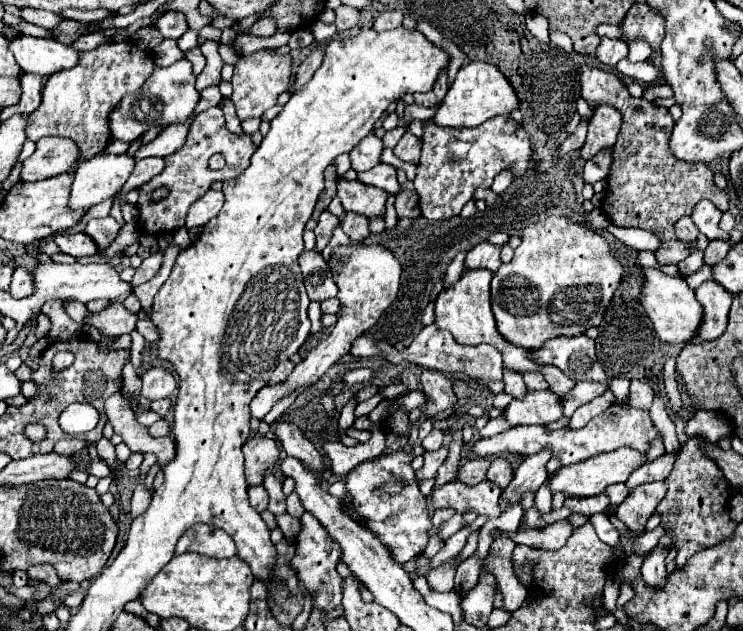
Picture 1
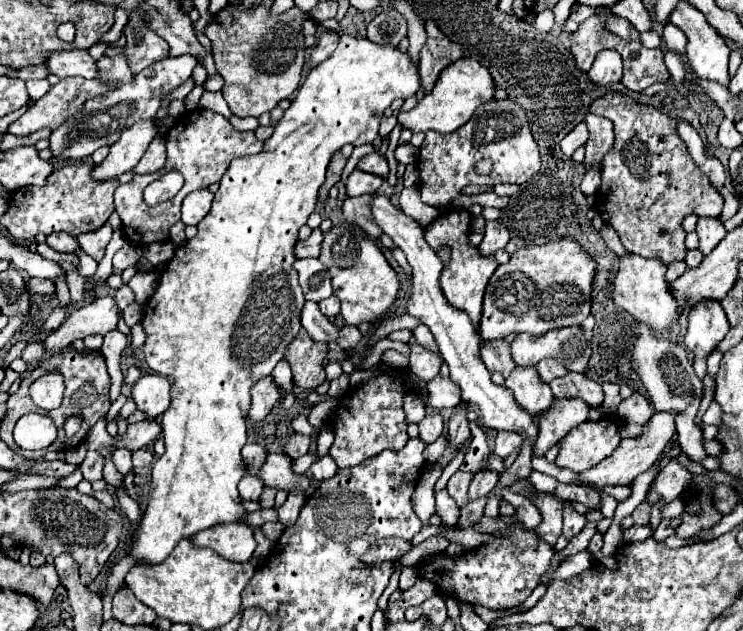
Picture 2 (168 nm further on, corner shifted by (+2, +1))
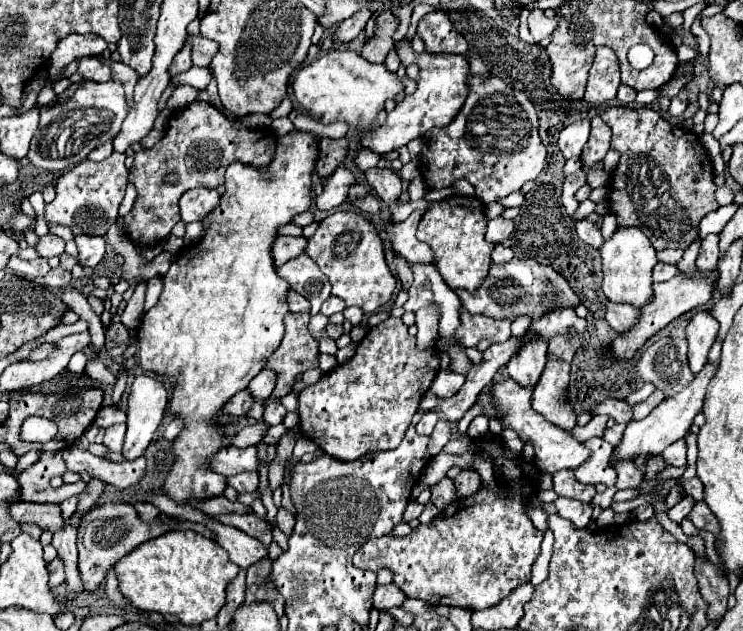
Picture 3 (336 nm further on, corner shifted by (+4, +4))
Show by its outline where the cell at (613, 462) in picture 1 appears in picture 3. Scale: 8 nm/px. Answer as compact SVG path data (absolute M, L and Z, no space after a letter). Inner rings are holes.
M706 365L698 375L696 379L684 389L680 391L676 397L670 397L670 399L664 399L656 409L650 411L648 417L640 419L640 421L630 421L620 443L614 447L614 459L616 461L630 461L632 457L642 457L642 459L648 459L648 457L656 457L660 455L670 443L682 439L694 417L702 411L702 405L704 405L704 393L706 393L706 387L708 387L708 381L714 377L716 373L716 365Z

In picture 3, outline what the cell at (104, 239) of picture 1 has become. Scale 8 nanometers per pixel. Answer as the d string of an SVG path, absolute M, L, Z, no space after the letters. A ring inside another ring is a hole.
M80 235L80 237L74 237L74 241L78 245L78 261L80 261L80 265L96 267L102 261L104 247L106 247L106 239L104 237Z

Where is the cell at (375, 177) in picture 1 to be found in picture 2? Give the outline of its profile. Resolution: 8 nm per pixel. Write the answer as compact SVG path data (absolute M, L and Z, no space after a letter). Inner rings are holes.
M354 170L344 182L346 196L354 198L354 196L360 196L360 194L366 194L366 192L376 192L382 182L384 180L374 176L374 174L368 174L368 172L362 172L362 170Z

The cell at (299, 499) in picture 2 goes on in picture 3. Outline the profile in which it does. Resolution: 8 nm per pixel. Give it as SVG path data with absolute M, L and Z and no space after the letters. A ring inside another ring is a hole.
M280 507L280 509L278 509L278 515L276 515L276 525L278 525L286 535L290 535L290 533L292 533L292 527L294 527L294 515L292 515L288 509Z

